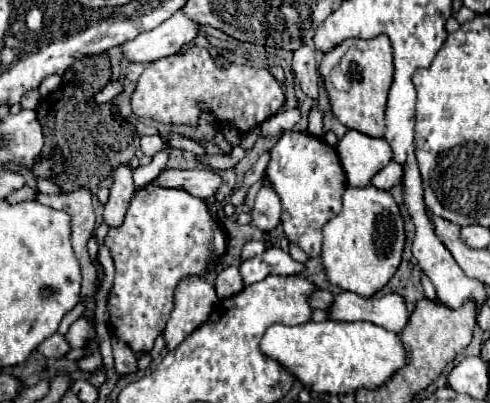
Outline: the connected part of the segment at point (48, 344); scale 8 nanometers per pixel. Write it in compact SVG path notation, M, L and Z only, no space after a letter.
M53 334L53 336L47 338L45 342L41 342L37 350L39 350L43 356L47 356L47 358L61 358L61 356L65 356L67 352L71 352L71 346L69 346L69 342L67 342L61 334Z

